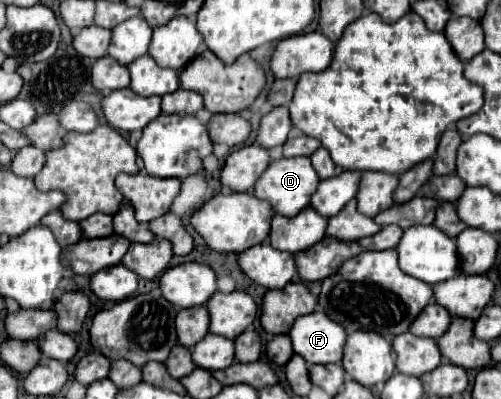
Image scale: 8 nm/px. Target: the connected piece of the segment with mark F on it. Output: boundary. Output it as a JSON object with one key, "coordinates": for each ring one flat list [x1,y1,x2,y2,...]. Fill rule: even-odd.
{"coordinates":[[318,310,308,316,300,316,290,332,294,352,300,354,308,364,330,364,342,362,346,346,346,330,328,320,328,316]]}

